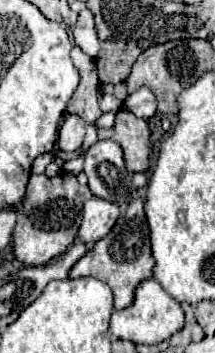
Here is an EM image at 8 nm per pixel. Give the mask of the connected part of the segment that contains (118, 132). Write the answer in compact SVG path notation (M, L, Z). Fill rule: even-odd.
M122 110L116 114L116 124L110 130L98 130L98 138L110 138L122 146L130 172L146 172L150 168L150 128L146 120Z

